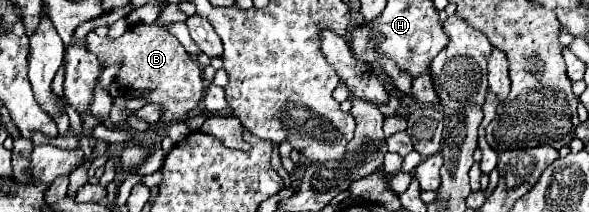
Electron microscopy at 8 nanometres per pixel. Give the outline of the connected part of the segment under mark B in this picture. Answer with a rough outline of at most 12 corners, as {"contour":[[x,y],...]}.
{"contour":[[165,25],[87,35],[115,79],[163,107],[163,133],[205,95],[201,65]]}

